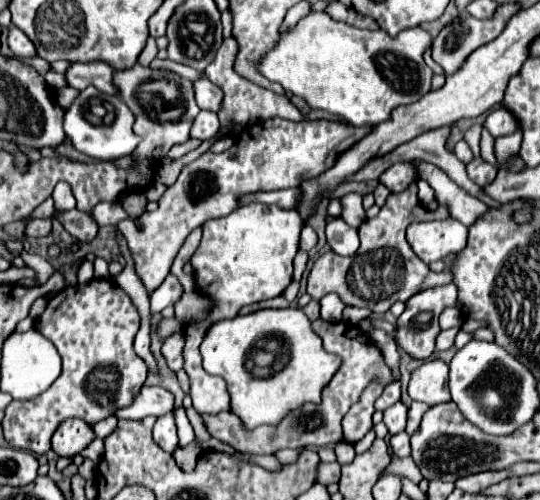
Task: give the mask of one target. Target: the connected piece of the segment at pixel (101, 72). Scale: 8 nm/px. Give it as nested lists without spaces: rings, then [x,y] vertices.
[[[92,61],[92,63],[72,63],[72,67],[66,71],[68,85],[82,91],[88,85],[98,87],[106,95],[118,95],[118,87],[114,85],[114,69],[108,63]]]

